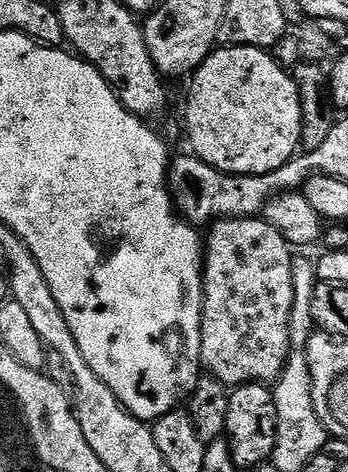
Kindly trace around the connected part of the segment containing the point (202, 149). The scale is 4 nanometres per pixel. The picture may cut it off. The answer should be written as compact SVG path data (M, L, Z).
M221 46L210 52L208 58L197 67L197 71L192 73L191 81L193 85L189 88L189 101L185 104L185 132L189 135L189 144L192 155L197 156L203 162L207 162L213 168L218 168L221 172L228 172L231 176L262 176L271 174L279 170L298 155L301 148L301 103L299 102L299 90L295 86L292 75L288 71L284 72L270 53L264 48L234 48L232 46Z

